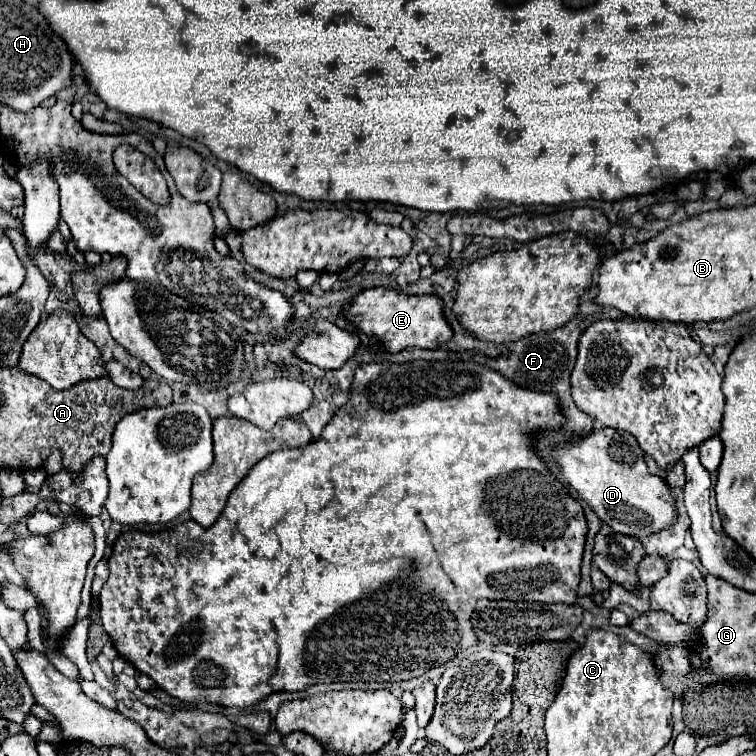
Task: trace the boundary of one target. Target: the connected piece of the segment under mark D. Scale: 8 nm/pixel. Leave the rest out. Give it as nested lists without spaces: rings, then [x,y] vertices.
[[[613,428],[593,430],[589,436],[575,440],[575,442],[567,442],[555,450],[555,462],[559,464],[561,474],[569,482],[569,488],[573,492],[579,492],[579,500],[587,502],[593,508],[593,512],[605,524],[609,524],[615,532],[627,534],[627,536],[637,536],[637,538],[645,538],[659,530],[665,530],[665,528],[673,526],[677,520],[675,498],[671,494],[669,484],[661,476],[655,476],[649,472],[643,456],[645,456],[643,450],[639,448],[639,444],[635,442],[635,438],[631,434],[613,430]]]

